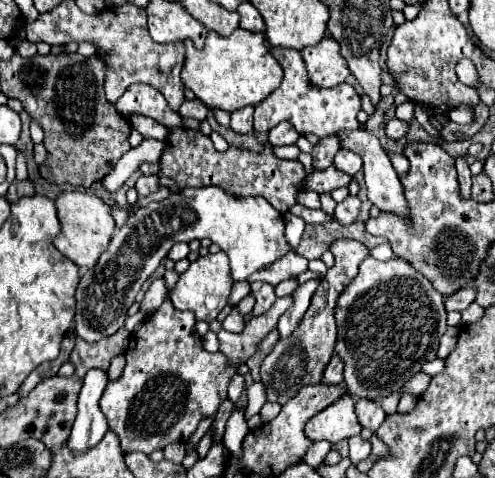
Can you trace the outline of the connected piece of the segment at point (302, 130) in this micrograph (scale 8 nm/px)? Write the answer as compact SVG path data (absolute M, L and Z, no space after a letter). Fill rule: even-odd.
M270 47L270 53L280 63L280 67L284 71L284 79L274 93L270 93L260 105L256 105L256 111L254 111L254 131L256 133L270 131L280 121L288 121L290 125L294 125L300 135L314 133L318 137L326 137L340 129L358 129L360 127L356 115L360 111L362 101L352 85L340 83L332 89L316 89L314 85L308 85L308 75L304 73L304 61L300 61L298 51L284 49L284 47Z

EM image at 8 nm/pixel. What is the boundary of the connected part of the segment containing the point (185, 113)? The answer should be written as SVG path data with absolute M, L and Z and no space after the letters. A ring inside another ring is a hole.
M192 99L192 101L184 101L180 105L180 111L178 111L182 117L192 117L192 119L198 119L198 121L204 121L206 115L208 115L208 107L204 107L200 101Z

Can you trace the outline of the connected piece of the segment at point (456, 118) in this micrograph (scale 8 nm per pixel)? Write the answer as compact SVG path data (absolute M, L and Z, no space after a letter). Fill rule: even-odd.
M456 107L456 109L448 111L448 117L454 123L472 123L474 121L473 111L470 107Z

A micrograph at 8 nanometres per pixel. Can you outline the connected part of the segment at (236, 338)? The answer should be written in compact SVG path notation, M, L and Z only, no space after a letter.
M290 295L278 299L266 313L262 313L258 317L250 317L242 333L220 331L218 333L220 353L228 361L232 361L232 365L246 363L256 353L256 349L262 343L262 339L276 327L278 317L288 309L288 305L292 305L292 297Z

